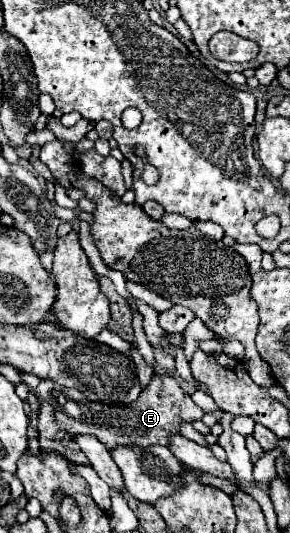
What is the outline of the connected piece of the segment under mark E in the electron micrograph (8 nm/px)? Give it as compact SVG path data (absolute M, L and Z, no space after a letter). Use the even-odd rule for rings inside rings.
M155 374L151 384L139 394L137 402L121 408L111 408L99 402L91 402L83 398L79 390L67 390L63 386L57 386L57 382L41 380L39 386L31 388L31 392L45 404L55 408L55 418L61 430L69 434L91 434L97 436L109 450L121 444L127 446L151 446L161 444L167 446L169 434L179 432L179 422L187 420L193 422L197 418L203 418L203 410L191 400L189 394L181 390L181 386L173 380L171 374Z

